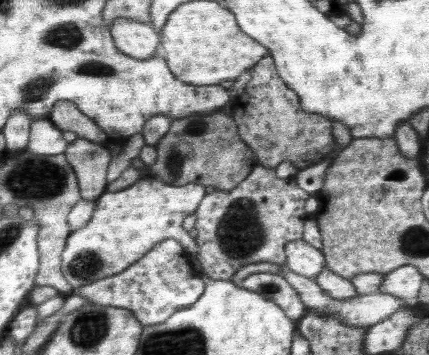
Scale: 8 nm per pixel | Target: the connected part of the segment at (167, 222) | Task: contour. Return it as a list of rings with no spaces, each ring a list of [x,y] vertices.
[[[147,175],[133,185],[117,192],[104,191],[98,197],[94,216],[83,227],[68,235],[61,254],[63,277],[73,289],[88,286],[92,282],[99,281],[100,278],[110,277],[126,270],[128,266],[138,262],[148,250],[152,250],[152,246],[156,246],[168,238],[176,239],[197,264],[198,244],[196,244],[195,238],[188,233],[188,230],[183,227],[183,222],[189,214],[195,214],[195,210],[204,196],[206,196],[206,190],[205,186],[201,184],[190,183],[184,186],[172,186],[162,180],[156,180],[153,175]]]

